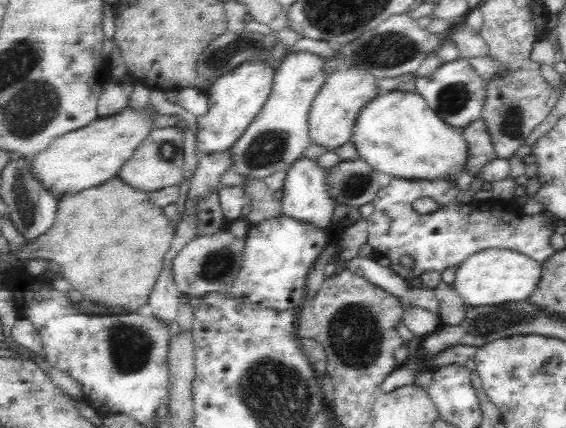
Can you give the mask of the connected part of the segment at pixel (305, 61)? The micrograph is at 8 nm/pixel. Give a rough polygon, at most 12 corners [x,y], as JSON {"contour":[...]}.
{"contour":[[292,51],[232,145],[233,170],[264,179],[312,145],[308,115],[329,73]]}

